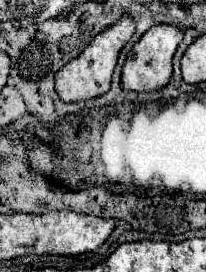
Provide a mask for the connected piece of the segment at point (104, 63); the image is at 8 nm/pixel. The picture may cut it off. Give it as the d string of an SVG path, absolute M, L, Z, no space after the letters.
M122 18L122 22L118 22L118 26L110 26L110 30L104 30L102 34L98 34L98 38L94 38L94 44L86 46L86 50L70 60L66 66L62 66L62 70L58 70L56 74L56 94L62 102L78 102L78 100L92 100L96 96L102 96L110 90L110 82L112 82L112 72L118 60L120 50L124 48L124 44L132 38L134 34L134 24L130 22L130 18Z

